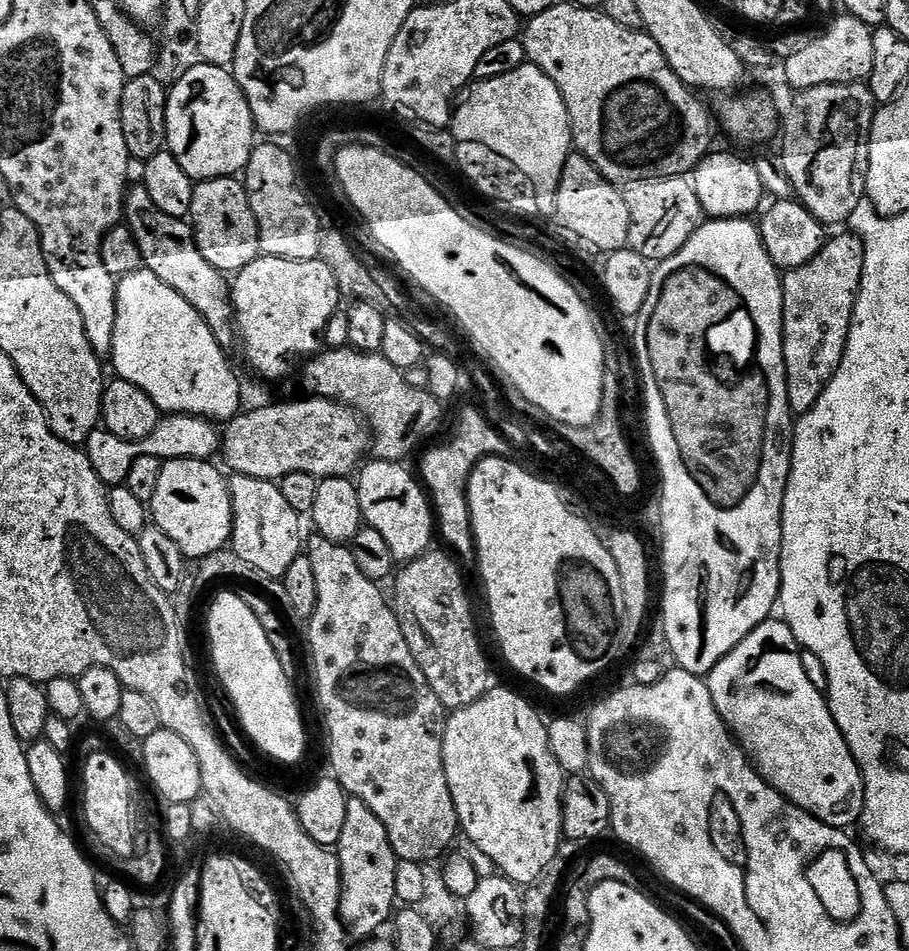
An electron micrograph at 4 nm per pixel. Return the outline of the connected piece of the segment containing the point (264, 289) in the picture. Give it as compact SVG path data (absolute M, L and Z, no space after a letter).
M257 255L245 268L235 273L230 284L230 303L235 327L240 327L244 339L244 356L248 364L264 380L280 380L292 370L292 363L299 356L311 357L322 348L324 327L342 303L340 287L336 285L330 266L322 259L295 260L285 256Z

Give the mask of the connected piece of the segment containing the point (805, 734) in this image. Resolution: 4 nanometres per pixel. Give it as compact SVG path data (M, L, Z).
M769 618L715 664L706 683L718 714L760 777L794 806L806 810L823 824L844 830L849 827L847 824L858 820L857 813L863 809L864 779L850 746L834 722L825 693L806 678L800 653L790 626L783 619Z

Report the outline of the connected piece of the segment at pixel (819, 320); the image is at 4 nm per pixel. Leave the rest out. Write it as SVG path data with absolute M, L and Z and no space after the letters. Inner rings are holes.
M847 235L831 237L812 260L787 269L782 276L784 374L788 378L788 406L796 414L812 409L844 353L862 259L857 237Z

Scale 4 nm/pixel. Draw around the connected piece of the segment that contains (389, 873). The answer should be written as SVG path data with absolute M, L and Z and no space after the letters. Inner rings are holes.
M349 795L346 802L346 818L342 822L340 841L334 846L340 860L342 887L339 913L345 921L373 920L380 924L393 915L397 903L395 872L398 857L388 827L379 814L359 796Z

